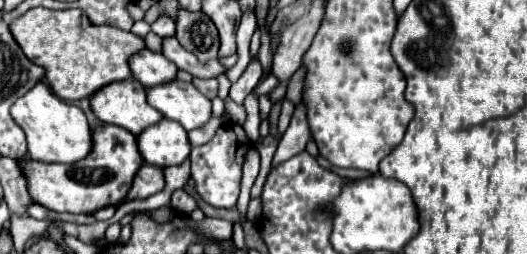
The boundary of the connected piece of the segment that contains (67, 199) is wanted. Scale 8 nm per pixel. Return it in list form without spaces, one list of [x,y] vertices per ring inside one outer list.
[[[98,125],[92,129],[92,151],[78,163],[38,163],[28,157],[20,157],[22,171],[26,171],[26,183],[30,183],[30,197],[34,203],[56,213],[84,213],[90,215],[104,205],[116,205],[122,201],[138,173],[142,159],[136,147],[136,137],[114,125]]]

